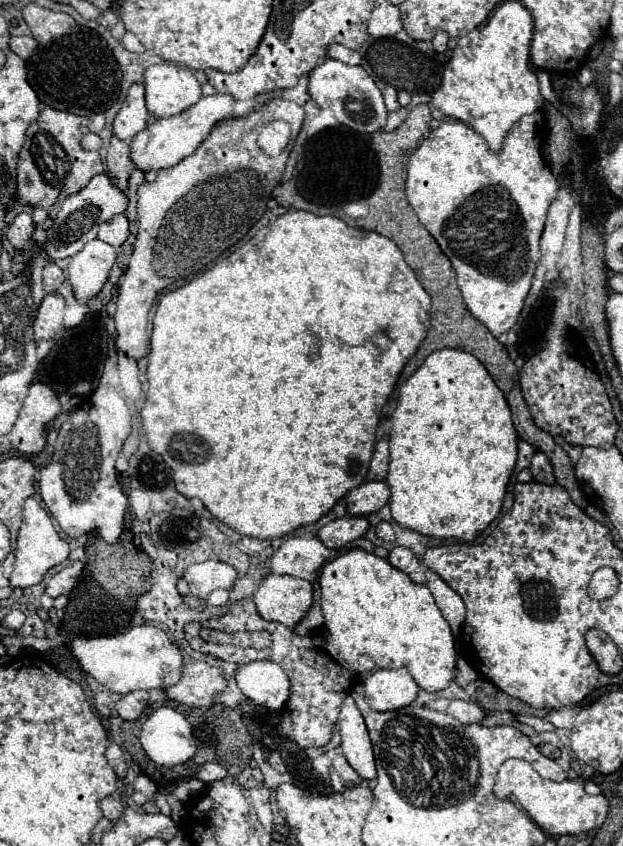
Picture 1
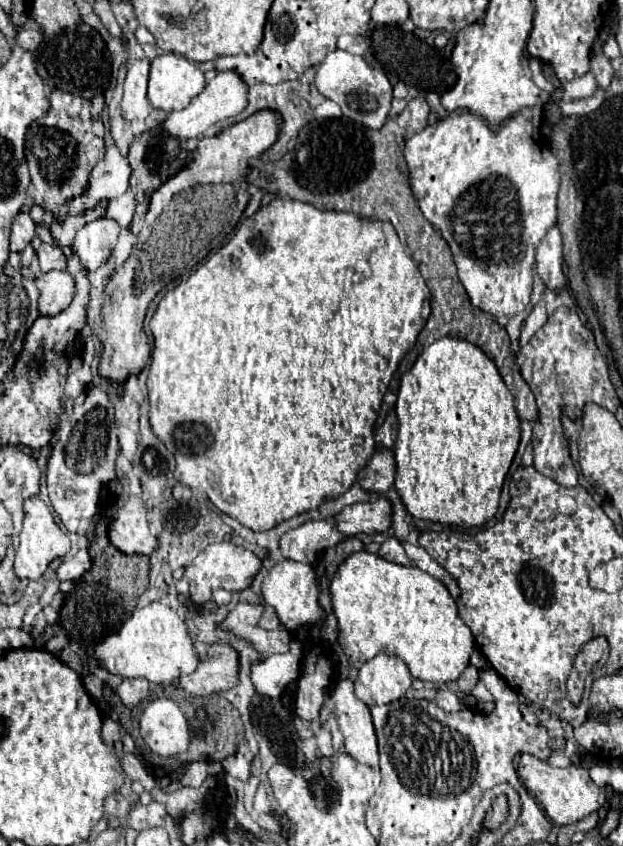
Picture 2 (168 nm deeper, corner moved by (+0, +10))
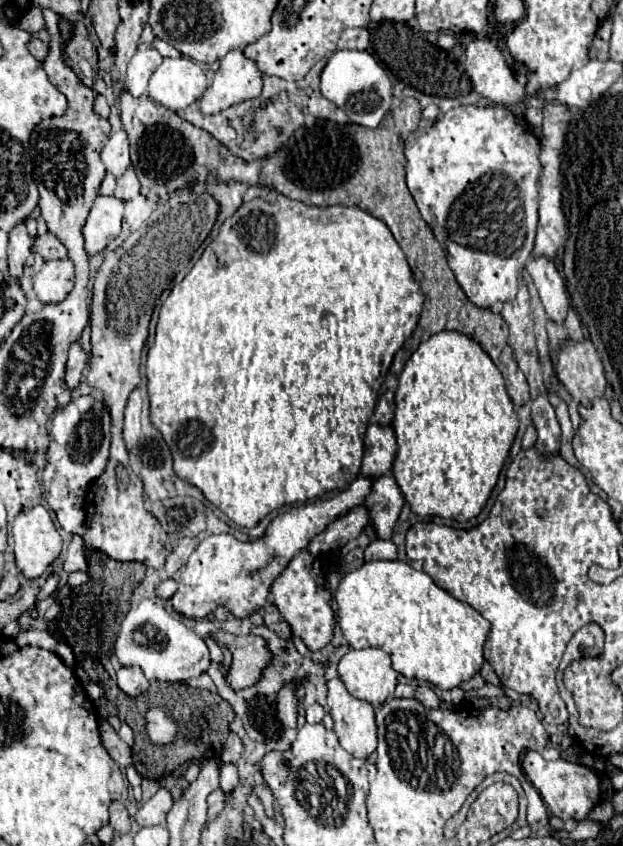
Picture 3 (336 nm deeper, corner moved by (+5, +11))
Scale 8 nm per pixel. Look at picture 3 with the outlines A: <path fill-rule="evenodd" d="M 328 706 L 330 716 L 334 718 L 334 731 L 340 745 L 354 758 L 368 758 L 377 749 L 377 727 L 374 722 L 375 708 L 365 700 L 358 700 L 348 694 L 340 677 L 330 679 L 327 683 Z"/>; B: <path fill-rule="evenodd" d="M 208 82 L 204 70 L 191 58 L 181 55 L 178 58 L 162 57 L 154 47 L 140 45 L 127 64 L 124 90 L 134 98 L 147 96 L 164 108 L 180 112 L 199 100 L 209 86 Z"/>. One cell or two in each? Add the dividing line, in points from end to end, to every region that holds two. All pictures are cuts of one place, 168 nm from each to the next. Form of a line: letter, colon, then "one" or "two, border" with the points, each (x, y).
A: one
B: two, border (163, 57), (148, 79), (146, 95)

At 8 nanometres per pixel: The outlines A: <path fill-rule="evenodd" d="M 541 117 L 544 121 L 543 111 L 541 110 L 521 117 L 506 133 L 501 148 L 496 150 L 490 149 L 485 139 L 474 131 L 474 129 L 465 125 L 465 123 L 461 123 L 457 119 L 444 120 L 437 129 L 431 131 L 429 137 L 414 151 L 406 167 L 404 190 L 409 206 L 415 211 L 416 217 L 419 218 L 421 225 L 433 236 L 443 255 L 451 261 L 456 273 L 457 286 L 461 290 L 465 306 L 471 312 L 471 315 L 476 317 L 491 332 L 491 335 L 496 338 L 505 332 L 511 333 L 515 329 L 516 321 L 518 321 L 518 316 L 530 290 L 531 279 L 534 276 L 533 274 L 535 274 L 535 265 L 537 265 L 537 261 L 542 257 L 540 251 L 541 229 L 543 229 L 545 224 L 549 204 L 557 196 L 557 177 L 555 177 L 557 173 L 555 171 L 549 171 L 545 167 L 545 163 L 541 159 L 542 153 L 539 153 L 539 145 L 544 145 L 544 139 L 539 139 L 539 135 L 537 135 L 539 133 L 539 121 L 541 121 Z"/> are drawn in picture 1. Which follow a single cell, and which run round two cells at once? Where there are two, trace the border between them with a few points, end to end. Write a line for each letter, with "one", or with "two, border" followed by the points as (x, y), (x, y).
A: one

